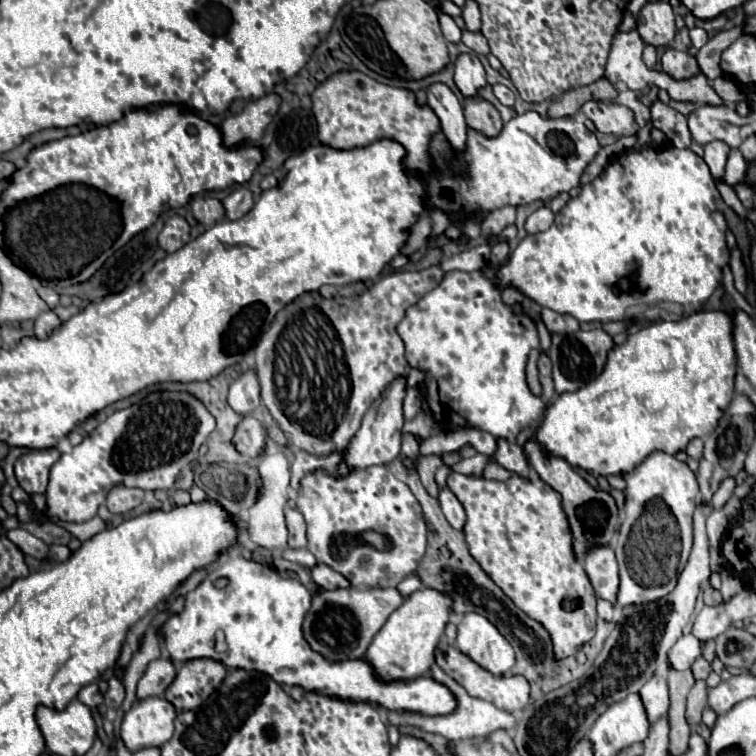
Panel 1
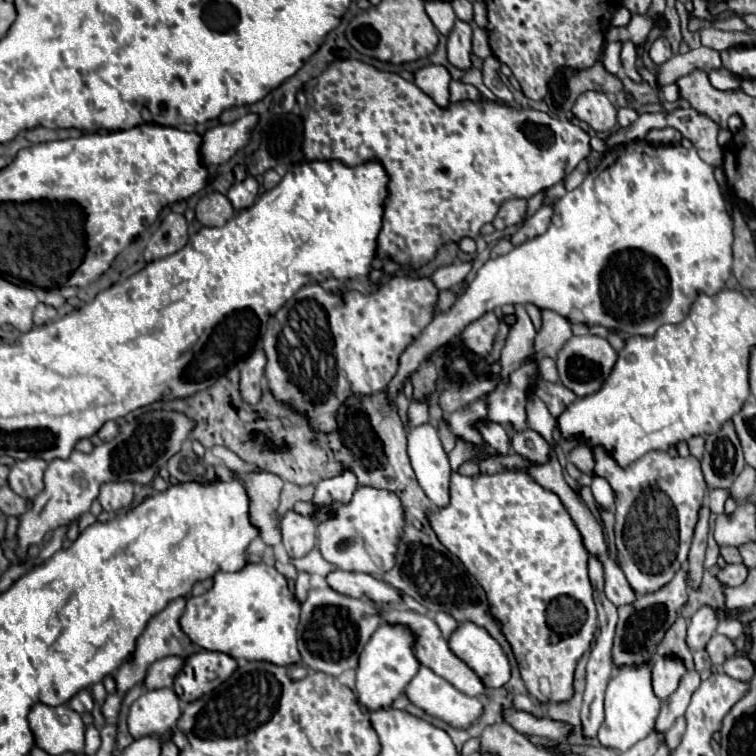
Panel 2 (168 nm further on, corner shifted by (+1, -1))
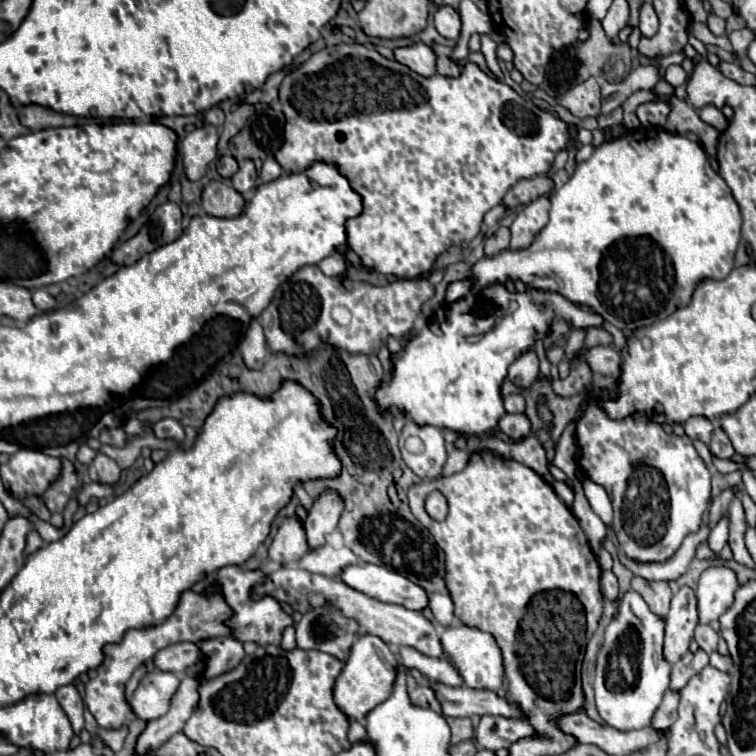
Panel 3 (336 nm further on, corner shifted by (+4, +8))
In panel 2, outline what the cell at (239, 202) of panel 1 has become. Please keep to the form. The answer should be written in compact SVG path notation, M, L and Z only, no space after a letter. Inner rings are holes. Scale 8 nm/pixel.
M247 176L243 182L237 182L237 184L233 184L233 186L229 188L227 198L231 200L233 208L239 212L239 210L251 206L251 204L255 202L257 194L259 194L259 184L257 184L257 180L255 180L253 176Z

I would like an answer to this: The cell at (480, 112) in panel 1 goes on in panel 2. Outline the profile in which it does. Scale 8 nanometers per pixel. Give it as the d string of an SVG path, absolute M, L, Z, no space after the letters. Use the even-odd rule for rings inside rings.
M451 80L451 84L449 84L449 96L451 96L451 102L479 100L481 98L481 94L479 94L479 90L475 86L459 82L459 80Z

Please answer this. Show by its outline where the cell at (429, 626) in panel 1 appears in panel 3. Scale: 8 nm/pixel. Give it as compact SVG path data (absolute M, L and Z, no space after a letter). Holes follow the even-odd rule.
M370 633L360 635L354 641L354 647L350 651L350 657L346 659L346 665L340 673L340 677L334 683L336 705L350 719L356 719L356 721L364 719L370 709L374 709L378 703L384 703L390 697L396 675L398 675L398 665L400 665L400 661L388 643L384 643L380 637L370 635Z

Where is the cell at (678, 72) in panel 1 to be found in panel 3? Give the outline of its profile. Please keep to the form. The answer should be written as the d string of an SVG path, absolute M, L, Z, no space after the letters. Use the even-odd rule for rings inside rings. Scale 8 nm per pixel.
M642 5L640 9L640 31L646 39L652 39L658 33L658 15L652 5Z

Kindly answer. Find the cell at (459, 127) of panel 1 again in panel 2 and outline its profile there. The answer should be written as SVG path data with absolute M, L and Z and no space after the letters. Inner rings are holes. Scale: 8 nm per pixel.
M429 64L421 70L417 70L415 74L415 84L429 94L439 106L447 106L449 104L449 82L451 76L447 72L445 66L439 64Z

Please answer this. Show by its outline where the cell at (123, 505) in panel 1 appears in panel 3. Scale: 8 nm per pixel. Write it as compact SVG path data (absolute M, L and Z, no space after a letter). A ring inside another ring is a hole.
M98 455L90 465L88 465L88 475L92 481L102 483L102 485L116 485L120 481L122 469L118 463L106 455Z

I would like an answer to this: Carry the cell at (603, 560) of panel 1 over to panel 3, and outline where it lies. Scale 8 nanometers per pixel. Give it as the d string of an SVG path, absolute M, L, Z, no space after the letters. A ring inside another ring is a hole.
M626 591L618 607L616 623L610 623L606 627L604 645L598 653L598 663L596 663L596 681L594 681L596 707L600 717L606 721L606 725L624 733L650 727L650 719L670 685L670 663L662 659L662 639L664 639L662 631L664 631L664 621L658 619L648 609L646 601L636 591Z

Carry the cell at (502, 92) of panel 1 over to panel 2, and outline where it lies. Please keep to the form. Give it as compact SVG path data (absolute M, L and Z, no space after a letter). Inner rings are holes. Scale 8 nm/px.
M489 56L483 60L483 82L485 86L505 104L513 104L513 94L511 90L501 82L501 76L499 76L499 66L501 62L495 58L495 56Z

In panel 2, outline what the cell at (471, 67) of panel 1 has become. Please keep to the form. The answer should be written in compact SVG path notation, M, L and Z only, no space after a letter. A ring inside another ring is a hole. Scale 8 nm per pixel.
M457 20L447 36L447 56L457 68L471 68L471 26Z

